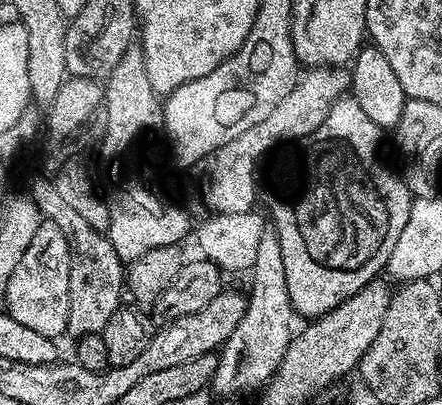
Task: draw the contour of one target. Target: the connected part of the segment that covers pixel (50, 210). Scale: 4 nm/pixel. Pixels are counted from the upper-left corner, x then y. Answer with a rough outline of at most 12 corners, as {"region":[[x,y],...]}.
{"region":[[49,178],[28,187],[70,246],[66,335],[101,336],[123,306],[109,238]]}

